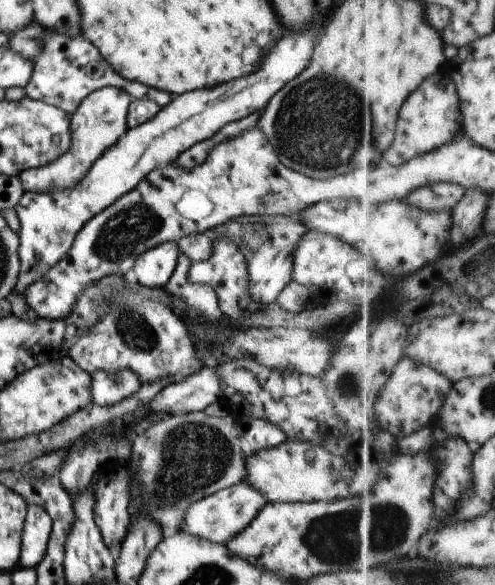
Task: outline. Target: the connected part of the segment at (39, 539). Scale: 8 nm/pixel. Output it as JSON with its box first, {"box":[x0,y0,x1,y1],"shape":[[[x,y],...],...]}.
{"box":[19,505,52,569],"shape":[[[38,505],[27,507],[19,565],[22,568],[34,569],[46,555],[48,540],[52,533],[52,518]]]}

